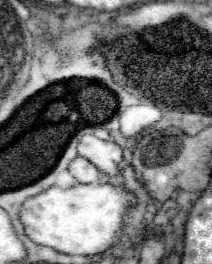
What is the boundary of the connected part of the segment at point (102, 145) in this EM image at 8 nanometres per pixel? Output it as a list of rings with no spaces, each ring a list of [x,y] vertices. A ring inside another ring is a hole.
[[[83,136],[77,146],[79,154],[93,162],[101,172],[113,176],[119,172],[119,162],[123,160],[123,148],[111,140],[99,140],[97,136]]]

